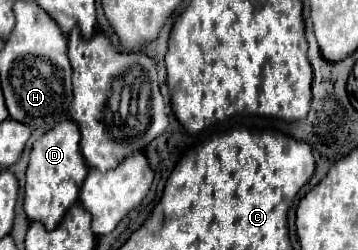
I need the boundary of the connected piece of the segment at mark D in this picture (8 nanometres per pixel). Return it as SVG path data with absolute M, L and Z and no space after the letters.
M63 120L33 144L23 198L23 210L27 218L43 222L47 230L53 230L61 222L67 208L77 202L85 176L87 164L79 150L79 126L73 120Z

